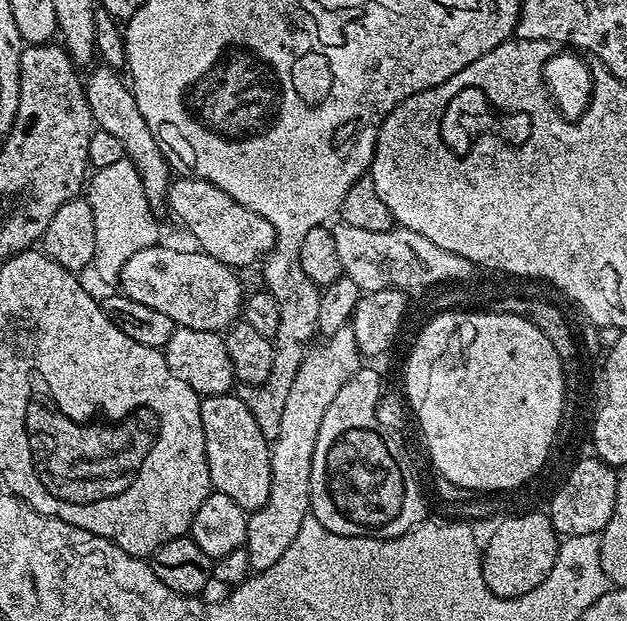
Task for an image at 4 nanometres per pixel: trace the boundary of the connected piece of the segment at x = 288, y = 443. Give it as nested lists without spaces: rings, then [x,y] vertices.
[[[352,328],[335,331],[324,340],[322,345],[317,343],[310,348],[299,367],[299,375],[295,375],[295,383],[291,383],[291,391],[287,391],[287,399],[279,405],[281,430],[278,431],[277,438],[272,438],[269,454],[271,493],[263,507],[248,514],[249,526],[244,548],[249,549],[249,565],[253,571],[266,569],[277,563],[283,551],[291,547],[295,535],[299,535],[303,519],[310,516],[311,459],[315,455],[319,423],[323,423],[323,415],[327,415],[331,399],[339,395],[339,387],[343,387],[347,379],[354,377],[363,365]]]

